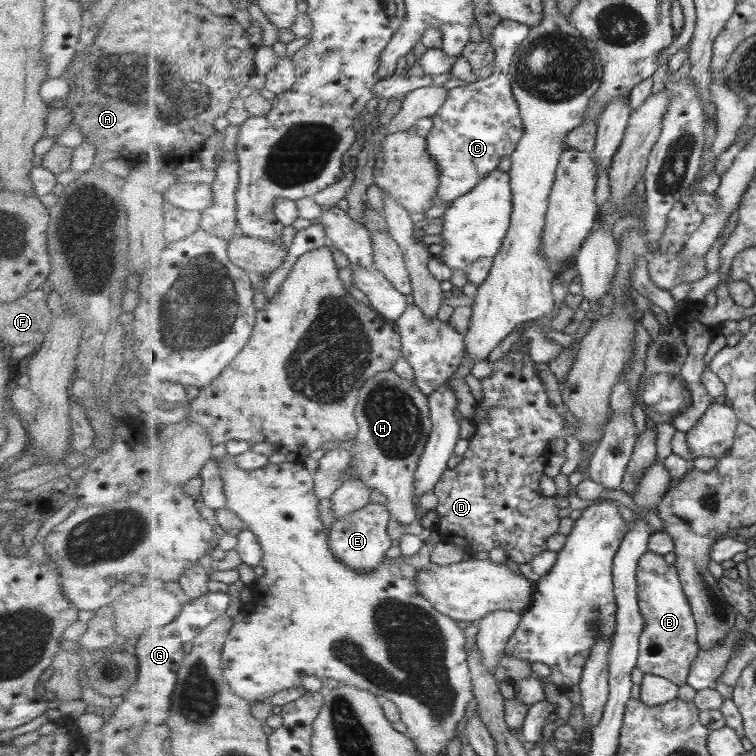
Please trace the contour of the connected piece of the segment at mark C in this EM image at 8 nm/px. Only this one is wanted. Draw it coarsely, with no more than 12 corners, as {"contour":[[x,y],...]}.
{"contour":[[502,19],[489,79],[432,116],[436,204],[469,194],[526,132],[509,72],[529,26]]}

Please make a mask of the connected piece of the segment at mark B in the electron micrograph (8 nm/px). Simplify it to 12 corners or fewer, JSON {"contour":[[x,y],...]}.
{"contour":[[648,551],[637,568],[646,627],[638,668],[680,687],[699,657],[677,566]]}

